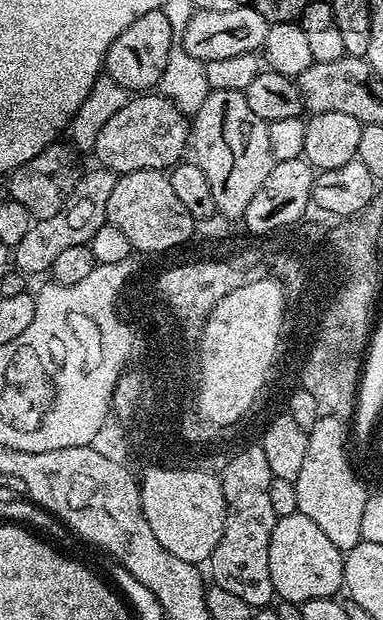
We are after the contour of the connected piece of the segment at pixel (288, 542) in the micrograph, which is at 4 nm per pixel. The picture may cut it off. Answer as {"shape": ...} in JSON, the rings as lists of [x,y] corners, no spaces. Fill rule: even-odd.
{"shape":[[[298,511],[291,512],[277,520],[270,535],[270,579],[276,588],[276,597],[293,603],[336,597],[344,589],[345,554],[314,519]]]}

